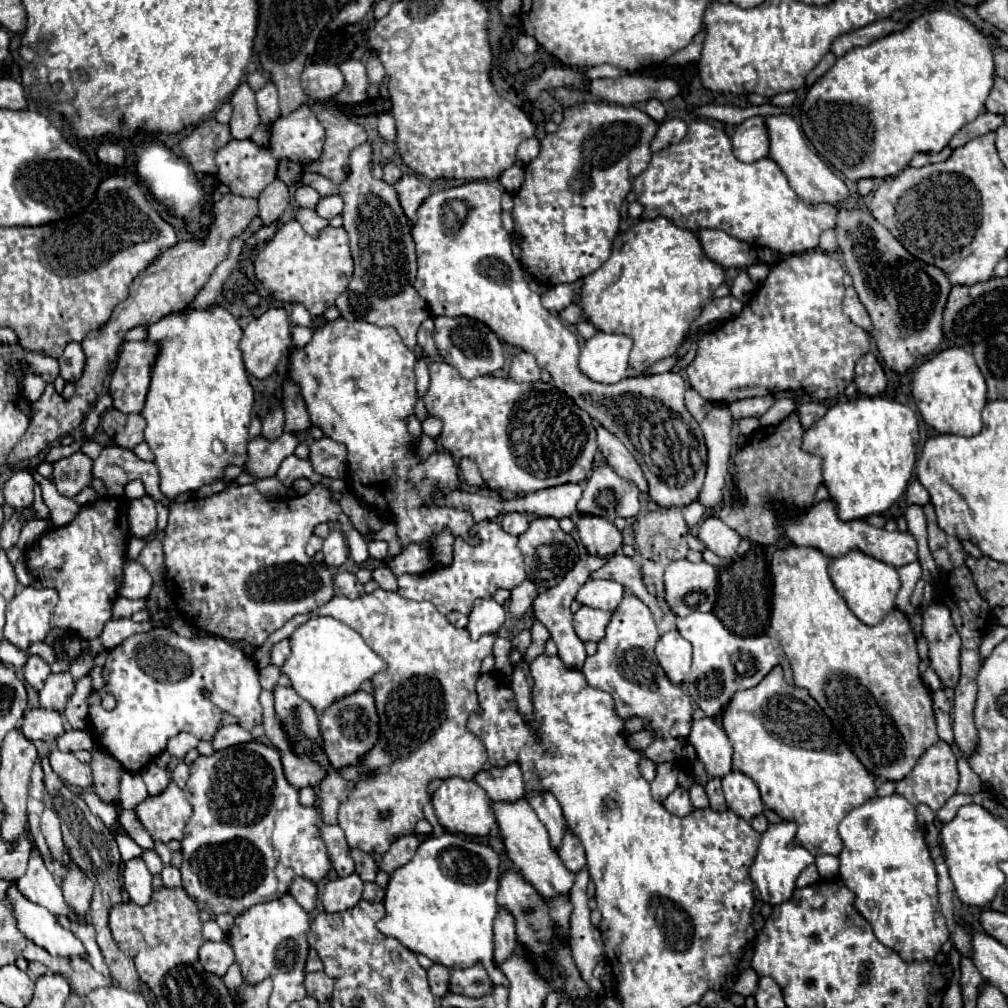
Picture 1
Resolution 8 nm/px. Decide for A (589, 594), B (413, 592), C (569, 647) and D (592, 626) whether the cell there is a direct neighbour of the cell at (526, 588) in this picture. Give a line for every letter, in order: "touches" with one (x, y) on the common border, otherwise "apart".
A: apart
B: touches (518, 584)
C: touches (534, 600)
D: apart

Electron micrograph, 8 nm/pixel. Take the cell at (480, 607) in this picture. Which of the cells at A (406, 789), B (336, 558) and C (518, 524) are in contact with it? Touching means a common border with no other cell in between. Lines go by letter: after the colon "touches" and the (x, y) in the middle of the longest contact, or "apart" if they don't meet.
A: touches (479, 637)
B: apart
C: apart

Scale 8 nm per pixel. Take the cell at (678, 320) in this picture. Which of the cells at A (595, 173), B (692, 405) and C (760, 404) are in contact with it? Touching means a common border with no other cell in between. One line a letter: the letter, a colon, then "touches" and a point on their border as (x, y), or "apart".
A: touches (607, 259)
B: apart
C: apart

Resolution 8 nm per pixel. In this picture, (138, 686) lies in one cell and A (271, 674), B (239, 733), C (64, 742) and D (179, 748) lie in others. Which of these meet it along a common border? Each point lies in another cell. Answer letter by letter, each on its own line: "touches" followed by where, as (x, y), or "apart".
A: touches (259, 679)
B: touches (244, 727)
C: touches (92, 735)
D: touches (178, 733)

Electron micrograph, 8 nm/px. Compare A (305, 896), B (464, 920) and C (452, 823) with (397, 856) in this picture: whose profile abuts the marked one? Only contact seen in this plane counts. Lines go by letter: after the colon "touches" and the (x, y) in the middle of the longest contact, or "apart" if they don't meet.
A: apart
B: touches (409, 859)
C: apart

